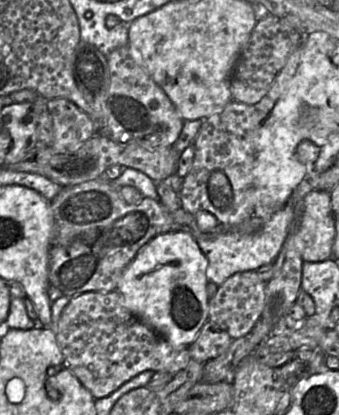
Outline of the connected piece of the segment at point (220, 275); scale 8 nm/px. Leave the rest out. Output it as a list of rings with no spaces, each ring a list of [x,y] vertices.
[[[292,198],[291,201],[274,211],[264,220],[262,227],[252,234],[218,232],[208,238],[198,238],[196,240],[198,246],[208,260],[207,280],[220,286],[233,274],[257,270],[274,262],[292,230],[295,218],[296,208],[294,208]]]

